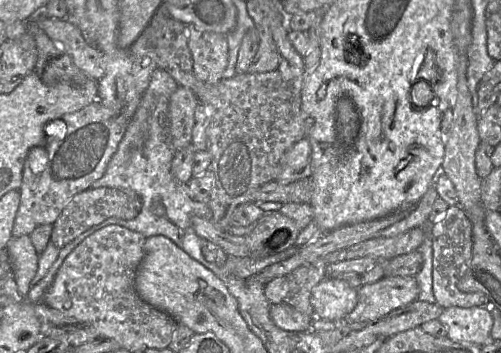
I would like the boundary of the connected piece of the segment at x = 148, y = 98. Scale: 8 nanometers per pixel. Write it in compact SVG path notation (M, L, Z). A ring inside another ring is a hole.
M157 68L152 73L149 85L140 99L116 152L108 163L105 173L90 187L95 189L107 187L136 192L142 200L142 209L138 216L132 220L108 218L65 245L60 249L57 259L46 275L31 287L26 296L29 302L42 303L45 292L53 283L66 256L85 238L108 225L120 225L142 234L146 239L157 235L165 236L200 263L202 243L201 238L192 227L191 217L198 216L211 220L211 210L207 203L192 199L189 195L188 185L177 181L170 171L175 151L171 147L168 134L168 107L170 97L178 87L177 82L166 71Z

